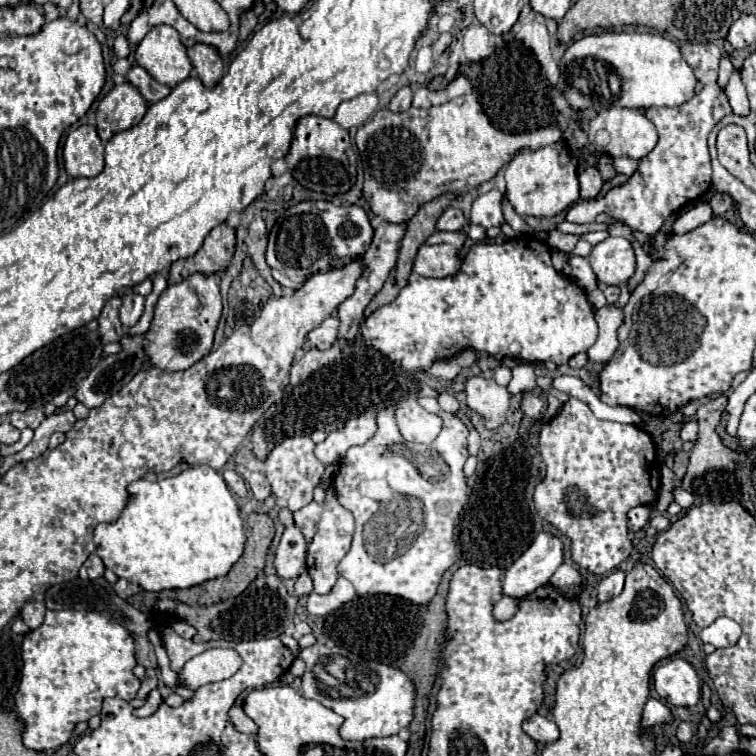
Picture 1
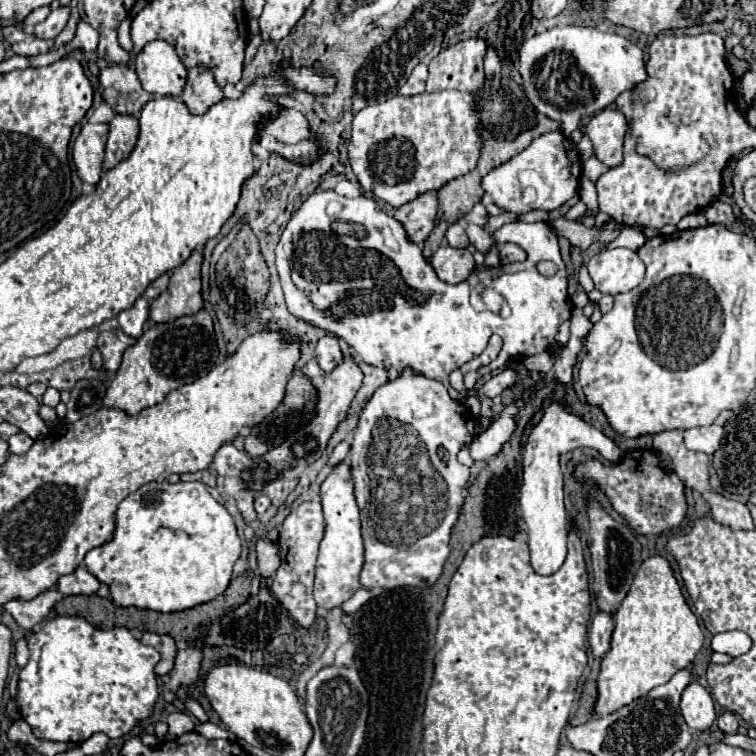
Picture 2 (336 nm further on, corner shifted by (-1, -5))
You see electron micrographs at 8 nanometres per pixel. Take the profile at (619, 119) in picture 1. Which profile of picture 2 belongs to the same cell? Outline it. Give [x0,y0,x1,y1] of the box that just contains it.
[587,107,627,167]

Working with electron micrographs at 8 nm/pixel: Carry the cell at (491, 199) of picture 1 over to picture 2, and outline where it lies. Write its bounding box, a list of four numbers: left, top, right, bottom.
[484,47,502,78]

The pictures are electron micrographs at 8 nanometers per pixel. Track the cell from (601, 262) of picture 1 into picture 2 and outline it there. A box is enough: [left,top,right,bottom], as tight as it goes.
[587,249,645,295]

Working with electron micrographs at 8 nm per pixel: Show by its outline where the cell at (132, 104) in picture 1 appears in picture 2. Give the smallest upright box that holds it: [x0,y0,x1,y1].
[105,115,139,171]

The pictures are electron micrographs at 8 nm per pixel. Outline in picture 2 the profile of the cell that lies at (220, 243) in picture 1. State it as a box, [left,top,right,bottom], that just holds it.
[149,247,203,323]

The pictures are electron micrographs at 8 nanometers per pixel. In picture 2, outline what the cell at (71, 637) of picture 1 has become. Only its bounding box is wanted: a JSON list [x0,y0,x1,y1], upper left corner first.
[17,617,159,745]

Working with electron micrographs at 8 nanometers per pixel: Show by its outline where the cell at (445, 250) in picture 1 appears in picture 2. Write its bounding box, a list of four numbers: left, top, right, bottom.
[431,245,475,283]

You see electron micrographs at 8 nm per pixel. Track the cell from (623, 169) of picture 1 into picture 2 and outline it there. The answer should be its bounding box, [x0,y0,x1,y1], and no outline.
[583,157,609,183]

